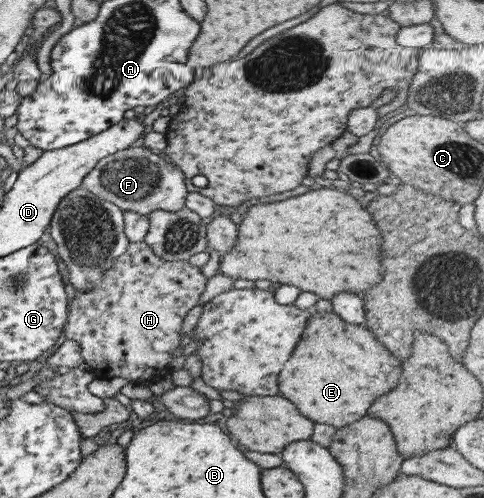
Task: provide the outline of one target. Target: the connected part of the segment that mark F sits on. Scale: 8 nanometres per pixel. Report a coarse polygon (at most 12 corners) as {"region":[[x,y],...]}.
{"region":[[139,146],[100,159],[80,187],[121,211],[175,213],[184,173]]}

